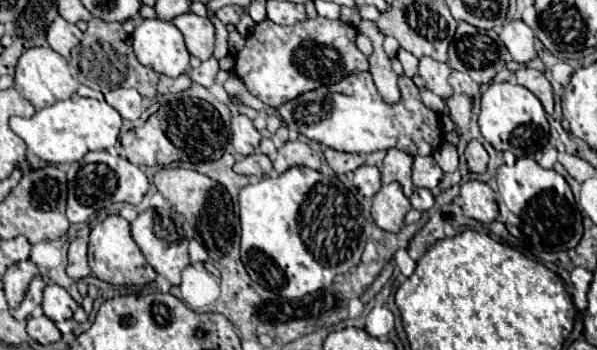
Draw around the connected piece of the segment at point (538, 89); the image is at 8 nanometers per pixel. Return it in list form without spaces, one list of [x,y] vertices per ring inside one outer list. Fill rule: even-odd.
[[[529,67],[519,69],[515,75],[517,75],[517,83],[527,87],[541,101],[543,109],[551,115],[553,113],[553,87],[551,87],[549,79],[541,71],[529,69]]]

